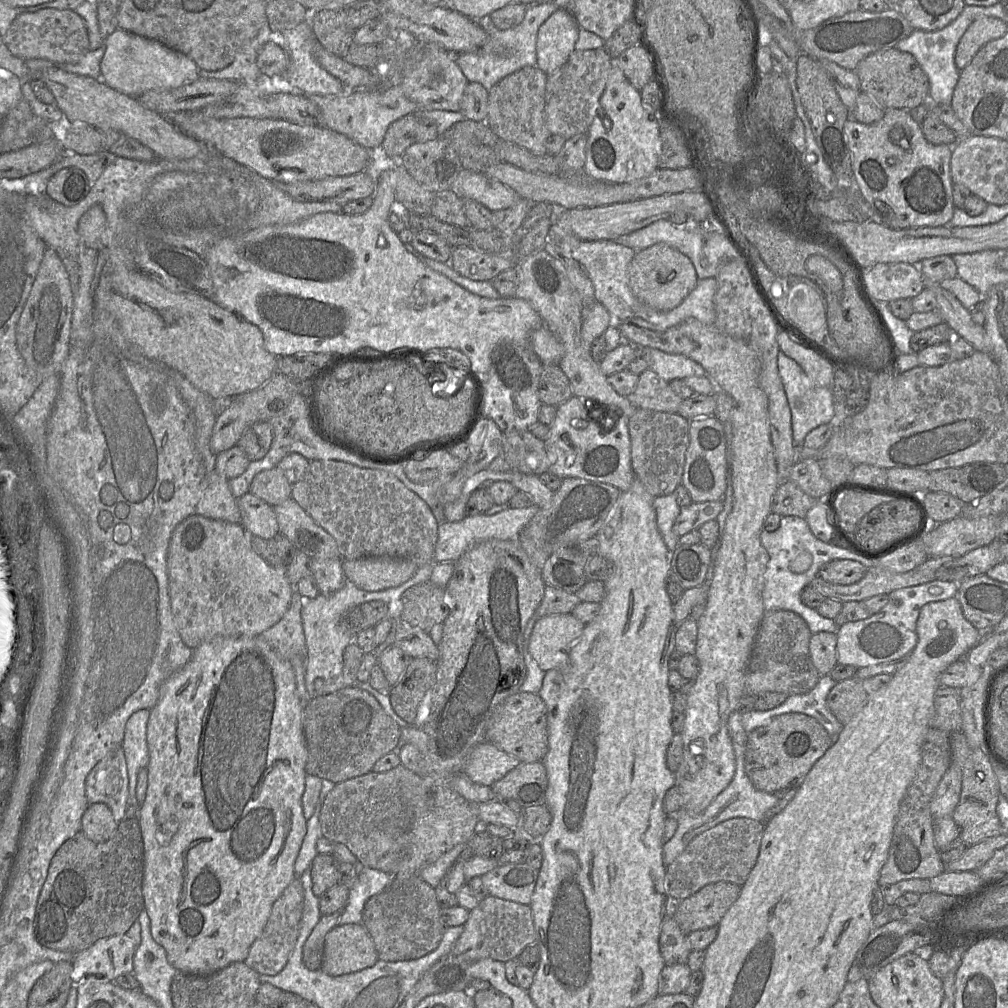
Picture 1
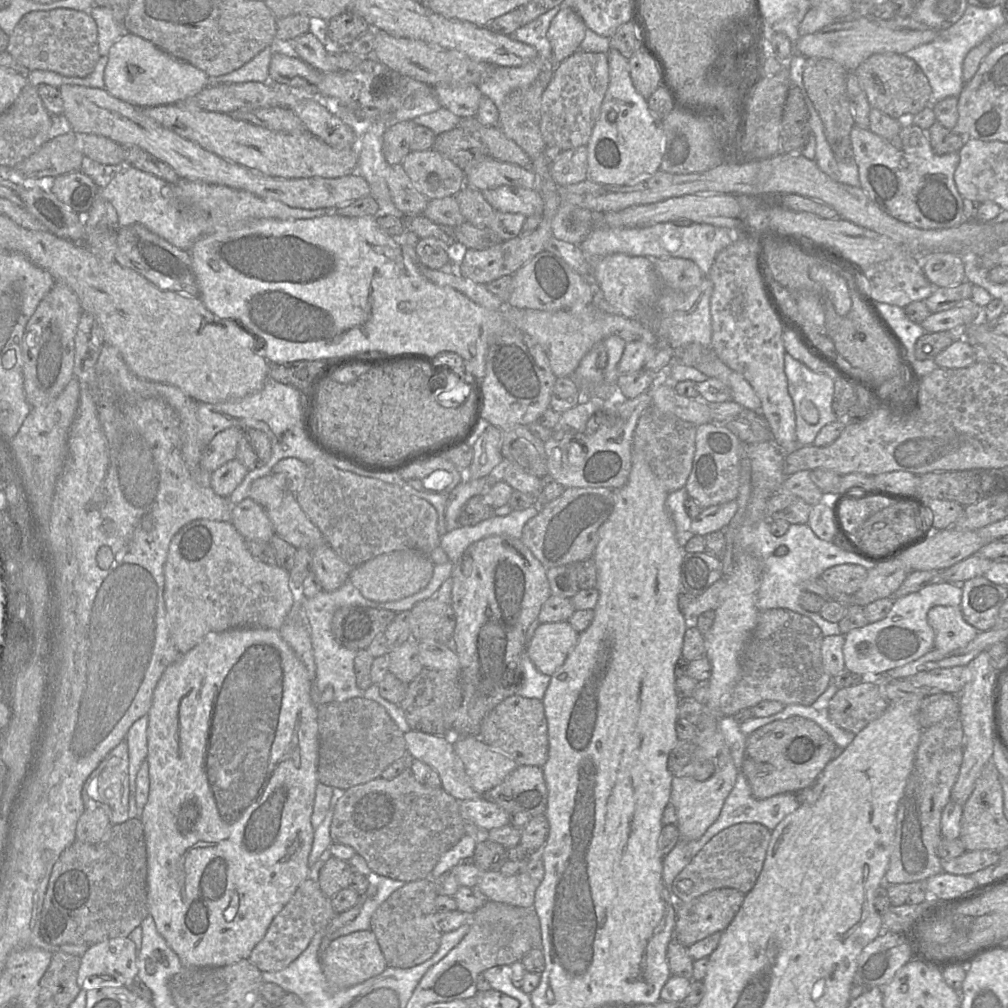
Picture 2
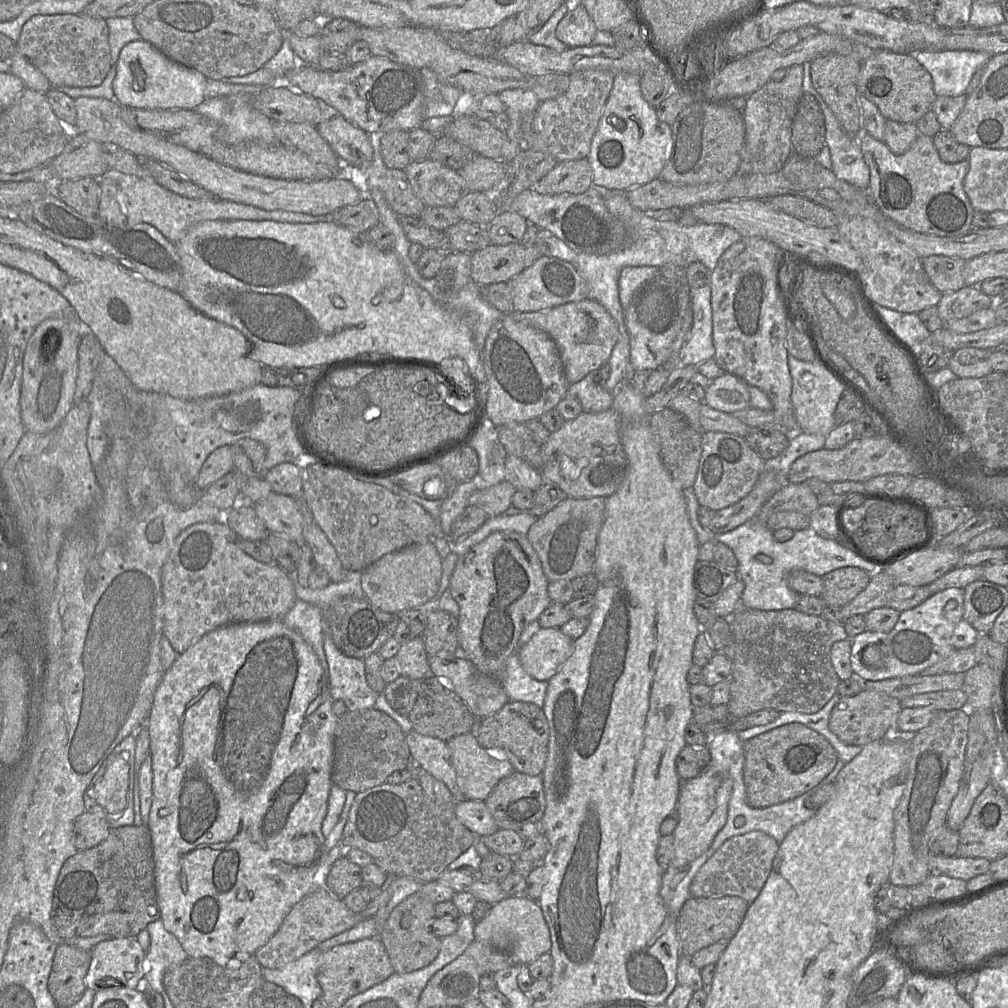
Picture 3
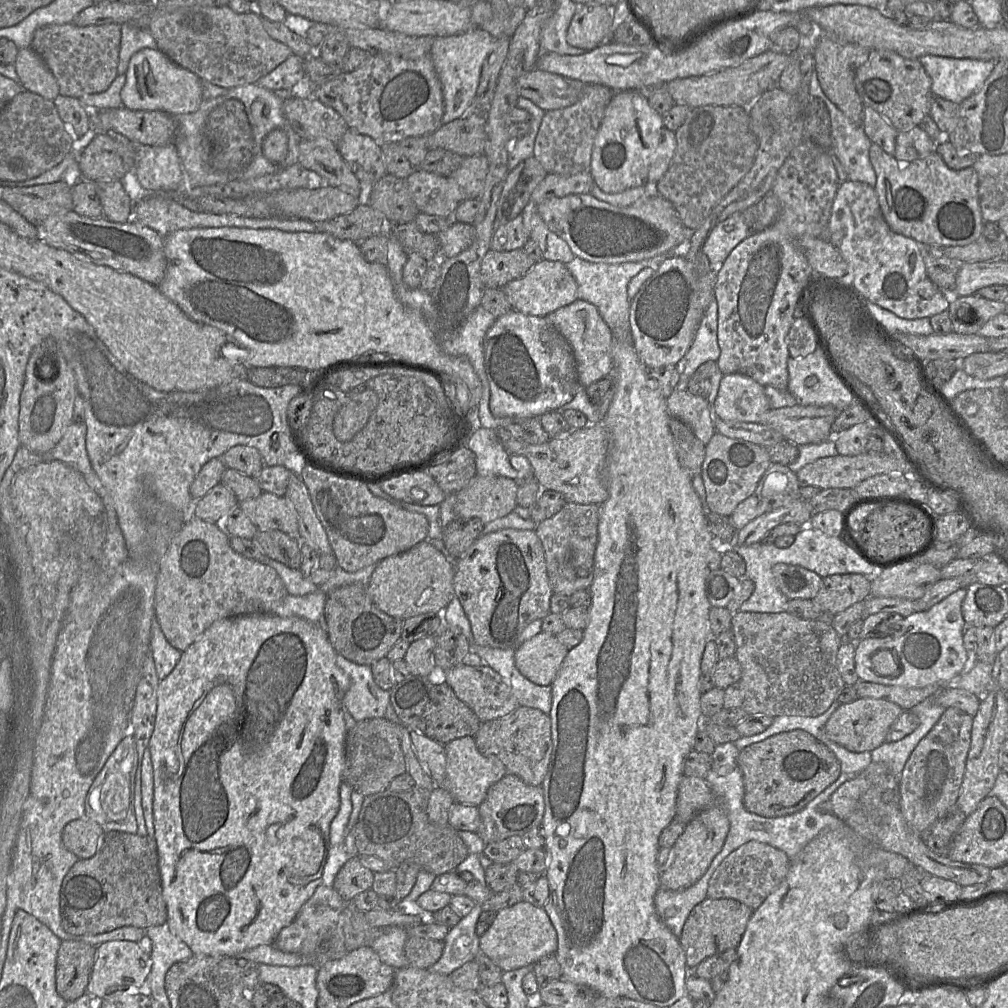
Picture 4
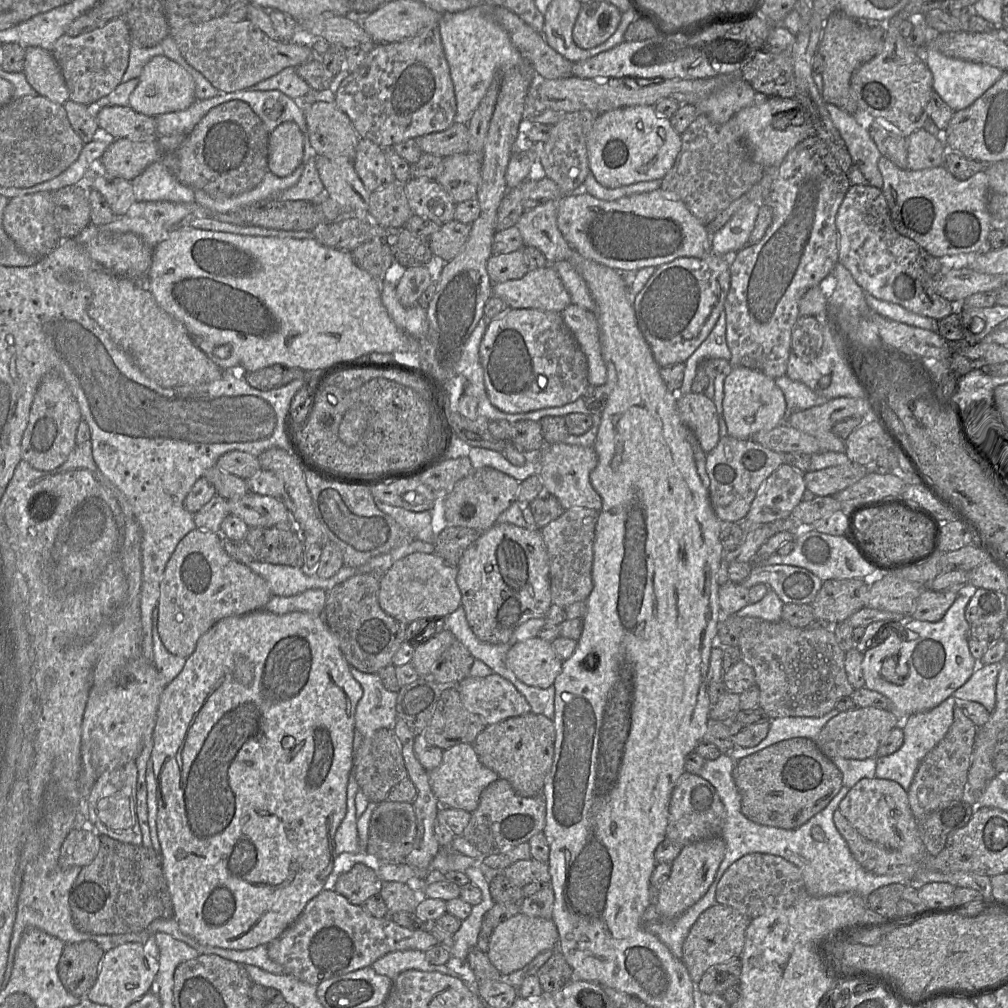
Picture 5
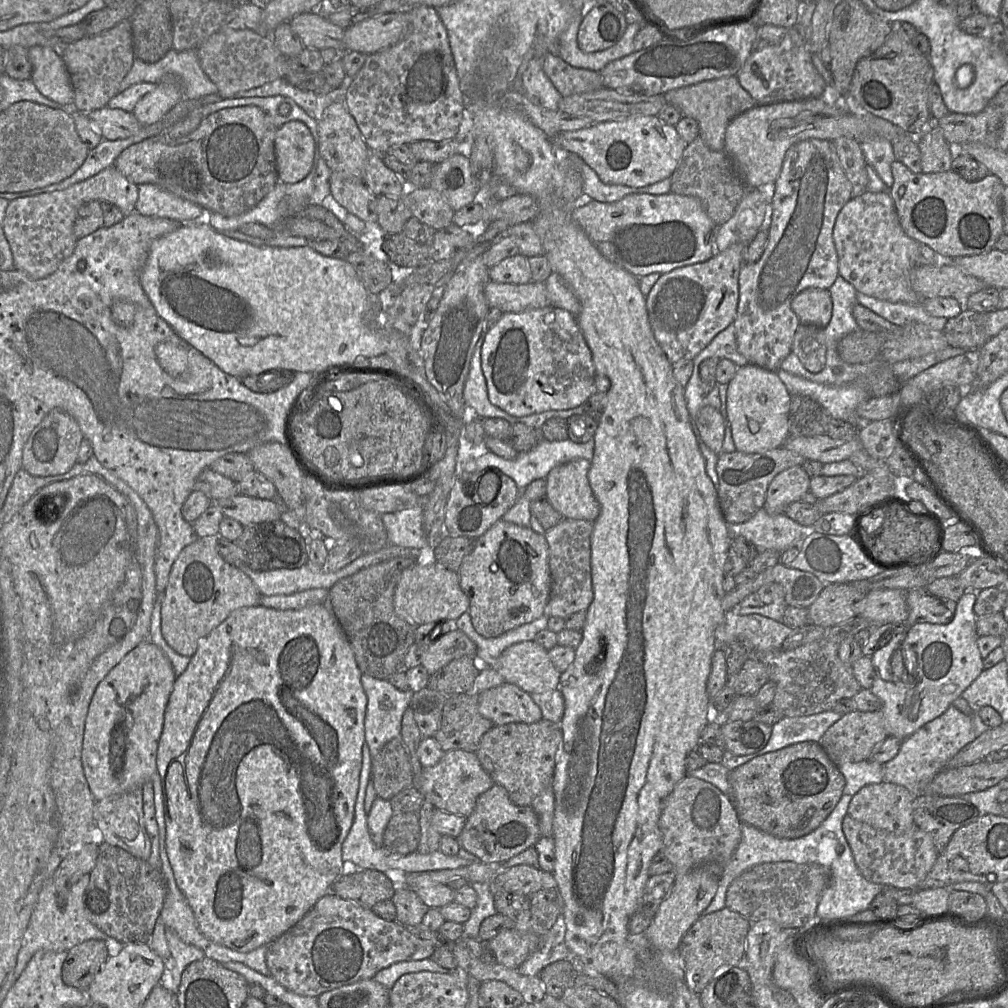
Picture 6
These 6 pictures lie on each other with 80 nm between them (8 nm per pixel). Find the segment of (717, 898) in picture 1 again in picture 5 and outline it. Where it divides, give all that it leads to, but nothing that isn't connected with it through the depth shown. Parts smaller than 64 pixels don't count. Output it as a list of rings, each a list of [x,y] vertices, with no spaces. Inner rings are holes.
[[[720,903],[708,908],[700,915],[684,941],[682,959],[696,985],[711,967],[740,959],[751,920],[747,915]]]

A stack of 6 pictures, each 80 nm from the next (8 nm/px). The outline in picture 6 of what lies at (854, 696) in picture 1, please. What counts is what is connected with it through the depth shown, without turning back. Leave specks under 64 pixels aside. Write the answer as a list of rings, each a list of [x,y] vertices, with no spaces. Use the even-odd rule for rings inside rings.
[[[854,710],[843,714],[837,722],[831,725],[825,731],[819,744],[831,761],[836,766],[839,766],[845,763],[856,763],[869,759],[875,748],[883,742],[886,736],[887,732],[881,710],[873,712]]]

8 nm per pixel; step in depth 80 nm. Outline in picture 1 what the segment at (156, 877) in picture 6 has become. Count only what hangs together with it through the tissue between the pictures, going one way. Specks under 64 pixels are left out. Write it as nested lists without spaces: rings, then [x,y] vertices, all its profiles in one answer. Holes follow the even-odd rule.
[[[138,814],[118,822],[115,834],[103,842],[92,841],[80,831],[51,860],[37,903],[36,940],[49,949],[79,953],[101,938],[126,933],[145,908],[143,875]]]

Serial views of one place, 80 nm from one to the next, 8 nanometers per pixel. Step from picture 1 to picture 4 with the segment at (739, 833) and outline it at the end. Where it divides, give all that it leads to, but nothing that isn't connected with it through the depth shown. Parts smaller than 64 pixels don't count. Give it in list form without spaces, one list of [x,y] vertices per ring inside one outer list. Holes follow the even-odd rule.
[[[749,841],[723,859],[709,880],[708,899],[734,899],[756,910],[784,881],[791,860],[787,855],[768,844]]]

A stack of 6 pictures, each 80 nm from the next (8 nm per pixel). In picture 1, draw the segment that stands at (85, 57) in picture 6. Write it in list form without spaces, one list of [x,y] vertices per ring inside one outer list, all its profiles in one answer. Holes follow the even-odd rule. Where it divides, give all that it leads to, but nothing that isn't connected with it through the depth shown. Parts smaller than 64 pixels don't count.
[[[43,8],[18,15],[1,43],[15,56],[23,59],[44,59],[58,63],[77,63],[89,51],[89,35],[84,20],[74,10]]]

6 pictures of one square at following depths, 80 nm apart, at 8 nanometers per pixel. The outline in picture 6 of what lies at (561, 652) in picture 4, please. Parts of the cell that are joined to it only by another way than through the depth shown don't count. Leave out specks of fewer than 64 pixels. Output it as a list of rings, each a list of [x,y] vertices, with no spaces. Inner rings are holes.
[[[526,641],[510,646],[491,668],[501,675],[505,682],[518,686],[528,694],[558,689],[561,675],[551,663],[548,651],[535,641]]]

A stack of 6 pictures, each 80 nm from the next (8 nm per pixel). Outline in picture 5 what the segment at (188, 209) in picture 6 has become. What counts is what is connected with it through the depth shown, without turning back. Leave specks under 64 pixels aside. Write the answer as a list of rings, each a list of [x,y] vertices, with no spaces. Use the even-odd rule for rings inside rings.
[[[161,161],[149,165],[134,181],[136,201],[193,203],[194,190],[181,183]]]

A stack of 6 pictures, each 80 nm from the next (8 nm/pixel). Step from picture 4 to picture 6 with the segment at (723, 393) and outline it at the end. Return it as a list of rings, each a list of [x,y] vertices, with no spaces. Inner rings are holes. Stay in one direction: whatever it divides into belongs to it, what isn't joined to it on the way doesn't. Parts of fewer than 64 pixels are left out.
[[[752,364],[738,367],[735,376],[727,384],[726,398],[726,411],[736,450],[751,454],[782,447],[789,436],[790,403],[791,395],[776,372]]]

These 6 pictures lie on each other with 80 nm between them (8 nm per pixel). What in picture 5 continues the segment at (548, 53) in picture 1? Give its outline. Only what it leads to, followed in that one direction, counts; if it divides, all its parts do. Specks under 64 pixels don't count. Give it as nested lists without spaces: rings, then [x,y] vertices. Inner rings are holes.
[[[606,1],[581,3],[572,30],[572,39],[581,49],[594,48],[615,32],[620,20],[621,12]]]

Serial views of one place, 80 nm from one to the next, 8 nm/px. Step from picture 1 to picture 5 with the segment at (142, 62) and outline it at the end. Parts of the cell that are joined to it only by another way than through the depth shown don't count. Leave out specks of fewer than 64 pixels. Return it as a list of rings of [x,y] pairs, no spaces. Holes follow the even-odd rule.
[[[156,55],[144,66],[138,84],[129,97],[129,107],[151,117],[187,109],[195,101],[195,83],[192,76],[179,64],[165,56]]]

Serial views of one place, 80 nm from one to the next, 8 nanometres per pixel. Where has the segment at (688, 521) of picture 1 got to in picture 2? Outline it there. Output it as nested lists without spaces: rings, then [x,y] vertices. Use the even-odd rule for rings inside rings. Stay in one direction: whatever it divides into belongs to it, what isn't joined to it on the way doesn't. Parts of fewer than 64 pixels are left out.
[[[736,500],[704,508],[698,517],[693,518],[690,531],[705,536],[711,532],[724,530],[738,510]]]

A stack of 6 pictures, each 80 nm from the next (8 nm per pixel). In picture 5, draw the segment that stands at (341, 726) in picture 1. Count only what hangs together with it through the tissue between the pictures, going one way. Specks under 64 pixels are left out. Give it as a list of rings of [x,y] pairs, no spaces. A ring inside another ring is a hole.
[[[383,728],[370,735],[362,736],[355,730],[353,771],[359,789],[371,802],[382,802],[388,798],[390,790],[408,778],[401,746],[394,730]]]

